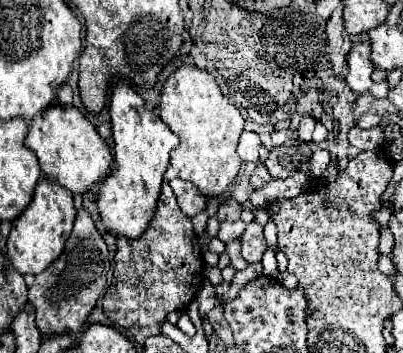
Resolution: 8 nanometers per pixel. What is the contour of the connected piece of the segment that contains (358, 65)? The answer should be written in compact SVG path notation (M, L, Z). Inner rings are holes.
M355 42L349 56L347 56L347 66L349 72L345 76L347 84L351 86L351 90L355 94L367 94L367 90L371 88L373 80L373 64L369 64L369 42Z

